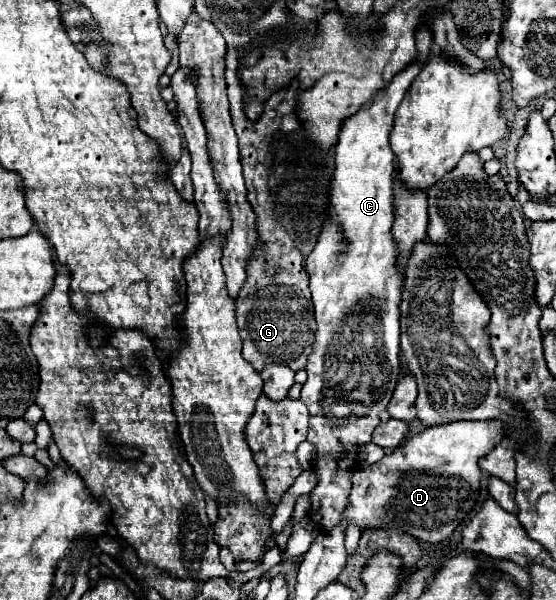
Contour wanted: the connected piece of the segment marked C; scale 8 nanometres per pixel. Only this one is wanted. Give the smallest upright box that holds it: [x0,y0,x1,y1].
[301,20,433,526]

